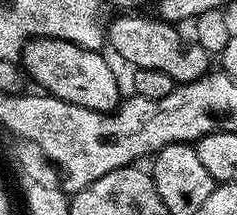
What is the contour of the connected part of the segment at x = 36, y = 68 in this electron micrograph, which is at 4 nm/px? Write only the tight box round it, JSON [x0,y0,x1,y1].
[20,37,123,112]

